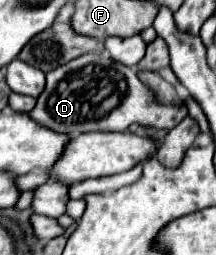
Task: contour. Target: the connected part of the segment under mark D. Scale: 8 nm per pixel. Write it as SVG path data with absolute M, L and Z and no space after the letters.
M87 52L47 74L45 90L37 96L37 104L27 116L57 134L77 136L93 130L125 132L133 122L171 130L187 116L187 108L155 104L151 90L137 78L133 68L115 64L107 52Z

